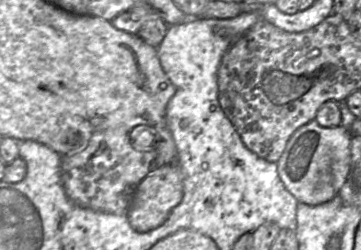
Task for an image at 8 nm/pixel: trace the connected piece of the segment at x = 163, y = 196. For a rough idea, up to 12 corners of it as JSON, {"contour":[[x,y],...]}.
{"contour":[[177,163],[137,186],[127,217],[145,233],[183,198]]}

